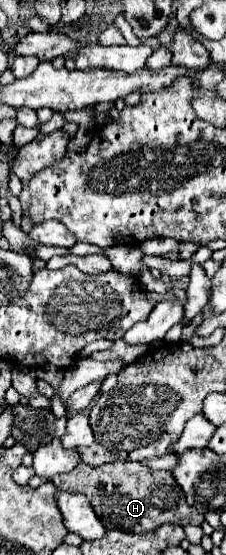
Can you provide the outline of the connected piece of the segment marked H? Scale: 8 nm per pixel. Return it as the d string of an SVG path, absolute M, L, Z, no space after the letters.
M112 462L102 466L78 464L68 474L56 474L52 478L54 486L60 490L86 494L96 516L106 528L124 530L124 532L150 532L166 522L186 526L204 522L204 516L186 504L184 494L170 472L166 470L150 470L140 462Z

